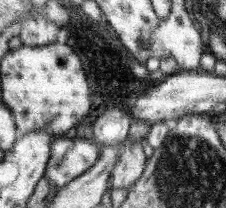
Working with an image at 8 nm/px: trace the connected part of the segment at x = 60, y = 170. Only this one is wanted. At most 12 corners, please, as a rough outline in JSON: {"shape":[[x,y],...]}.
{"shape":[[57,137],[45,175],[61,188],[90,170],[100,147]]}

